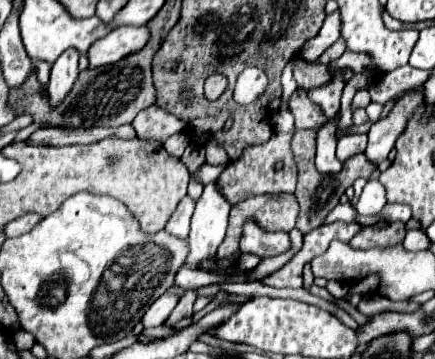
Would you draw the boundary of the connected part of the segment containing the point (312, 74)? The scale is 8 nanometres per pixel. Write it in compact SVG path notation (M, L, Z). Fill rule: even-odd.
M300 60L294 67L293 76L298 87L305 90L320 87L320 85L324 85L331 80L327 65L308 65L303 60Z

